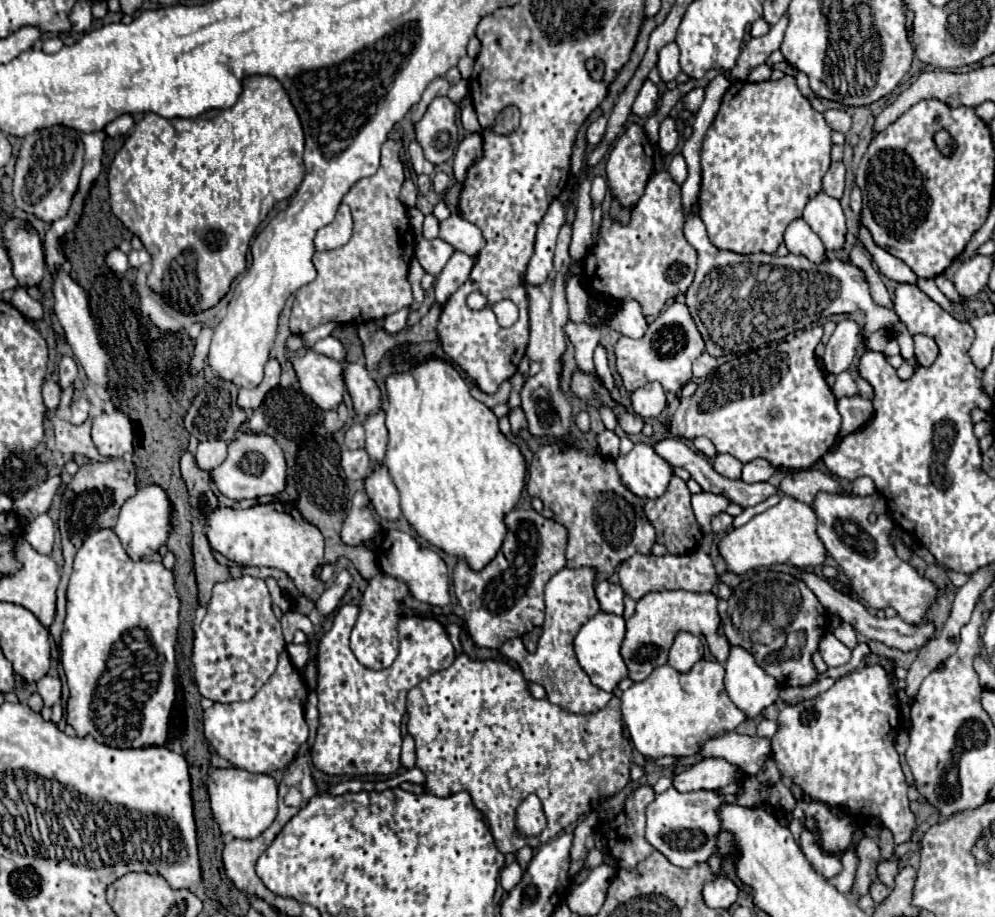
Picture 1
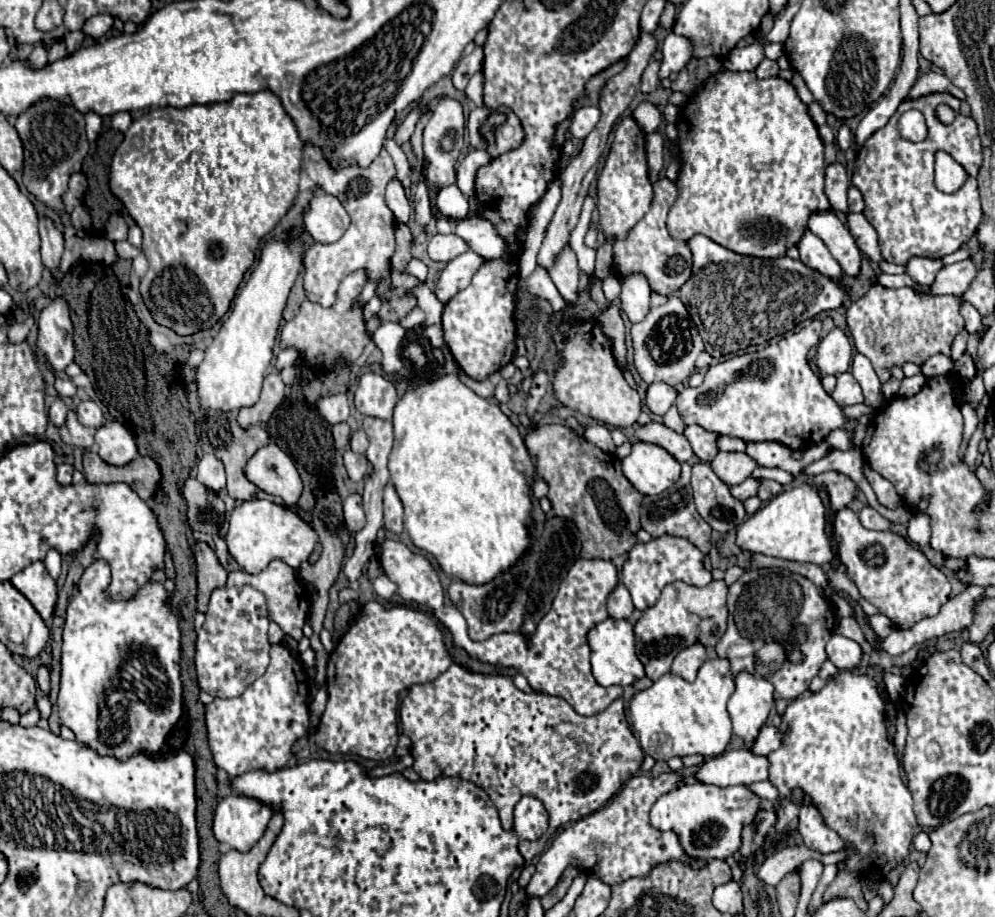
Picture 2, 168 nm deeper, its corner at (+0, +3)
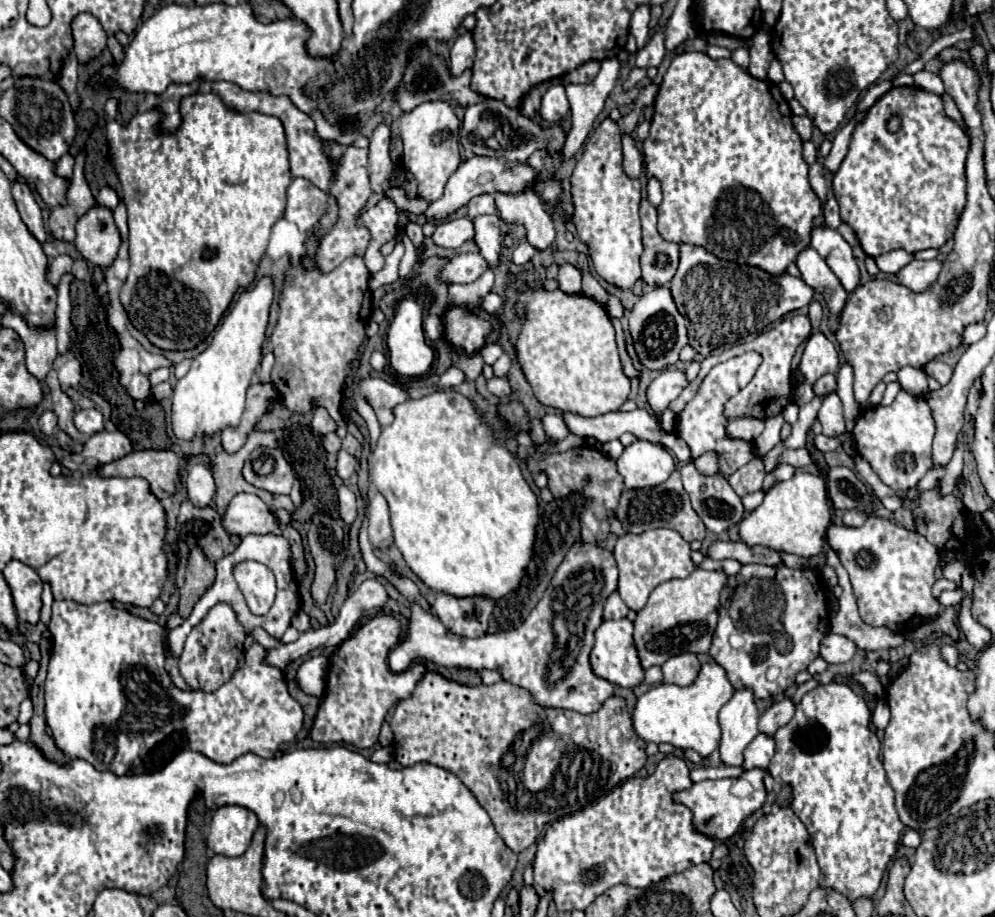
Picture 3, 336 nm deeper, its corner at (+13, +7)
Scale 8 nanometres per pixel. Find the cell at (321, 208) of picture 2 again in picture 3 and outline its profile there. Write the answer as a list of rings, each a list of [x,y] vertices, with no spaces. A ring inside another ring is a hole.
[[[292,179],[284,217],[298,225],[302,233],[312,231],[330,209],[330,197],[306,179]]]

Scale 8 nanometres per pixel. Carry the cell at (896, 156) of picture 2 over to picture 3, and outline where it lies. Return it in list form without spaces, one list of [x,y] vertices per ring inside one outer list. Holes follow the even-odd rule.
[[[900,87],[900,89],[890,89],[888,93],[884,93],[870,109],[868,109],[868,121],[864,121],[864,125],[858,125],[856,127],[856,133],[852,133],[852,141],[850,141],[850,149],[848,149],[848,155],[844,157],[840,169],[836,171],[834,179],[832,179],[832,189],[836,193],[836,197],[840,199],[840,215],[842,215],[842,221],[848,223],[856,235],[858,235],[858,241],[860,241],[860,247],[864,249],[864,253],[868,257],[880,257],[882,253],[888,253],[892,249],[904,249],[908,253],[918,253],[922,249],[940,249],[956,231],[956,225],[958,225],[958,219],[964,211],[964,205],[966,205],[966,177],[964,177],[964,157],[968,153],[968,137],[964,137],[964,129],[954,121],[950,119],[946,113],[944,113],[944,105],[942,105],[942,97],[940,95],[934,95],[934,93],[928,93],[924,89],[916,89],[916,87]],[[890,115],[900,115],[902,119],[902,129],[898,133],[890,133],[886,131],[886,121]]]

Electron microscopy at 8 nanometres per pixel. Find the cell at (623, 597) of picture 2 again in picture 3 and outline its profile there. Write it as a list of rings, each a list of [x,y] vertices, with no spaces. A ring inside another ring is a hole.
[[[614,591],[604,603],[604,619],[622,619],[626,617],[626,613],[628,613],[628,607],[620,599],[620,595]]]

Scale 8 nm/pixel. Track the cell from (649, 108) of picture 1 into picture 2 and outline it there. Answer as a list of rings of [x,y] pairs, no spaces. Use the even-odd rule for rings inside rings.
[[[649,61],[647,69],[645,69],[645,73],[643,73],[643,81],[641,81],[641,91],[643,91],[643,93],[655,91],[655,87],[657,87],[657,83],[659,83],[659,77],[657,77],[659,65],[661,65],[659,61]]]

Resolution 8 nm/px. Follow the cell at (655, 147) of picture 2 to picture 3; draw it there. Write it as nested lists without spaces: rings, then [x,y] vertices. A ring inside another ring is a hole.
[[[630,135],[622,137],[622,151],[624,151],[624,171],[628,177],[640,177],[644,171],[644,159],[640,149],[636,147],[636,141]]]

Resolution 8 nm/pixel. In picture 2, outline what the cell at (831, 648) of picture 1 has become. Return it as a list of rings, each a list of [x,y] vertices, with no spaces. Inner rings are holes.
[[[833,635],[827,643],[827,655],[829,655],[829,661],[839,671],[845,671],[859,665],[863,651],[861,651],[861,645],[855,643],[853,639],[847,639],[843,635]]]

